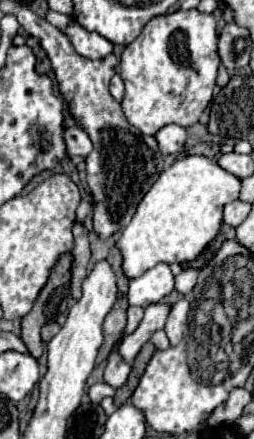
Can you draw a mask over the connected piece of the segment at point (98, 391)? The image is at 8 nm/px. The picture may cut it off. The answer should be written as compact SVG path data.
M96 383L88 389L88 395L90 395L92 403L100 403L104 397L114 397L114 389L106 383Z

